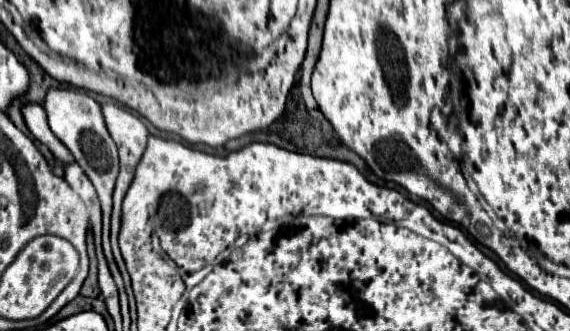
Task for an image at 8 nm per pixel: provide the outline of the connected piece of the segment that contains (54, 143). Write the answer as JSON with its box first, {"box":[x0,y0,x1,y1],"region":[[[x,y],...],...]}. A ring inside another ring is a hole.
{"box":[22,103,72,161],"region":[[[30,103],[22,109],[24,113],[24,121],[28,125],[28,129],[32,131],[32,135],[42,141],[58,161],[72,161],[72,153],[68,153],[68,149],[64,149],[64,145],[60,145],[60,139],[48,129],[48,121],[46,121],[46,113],[40,105]]]}

